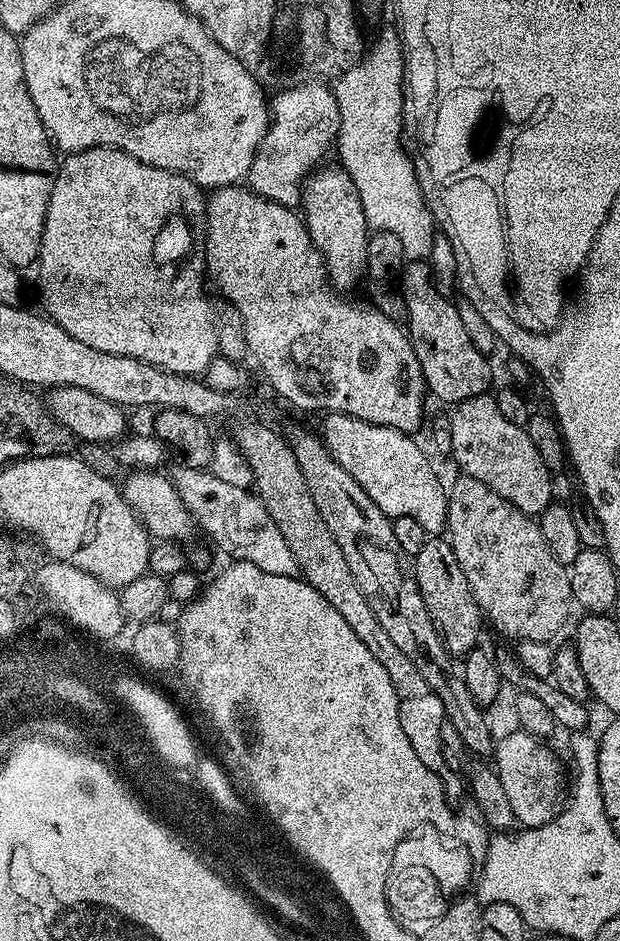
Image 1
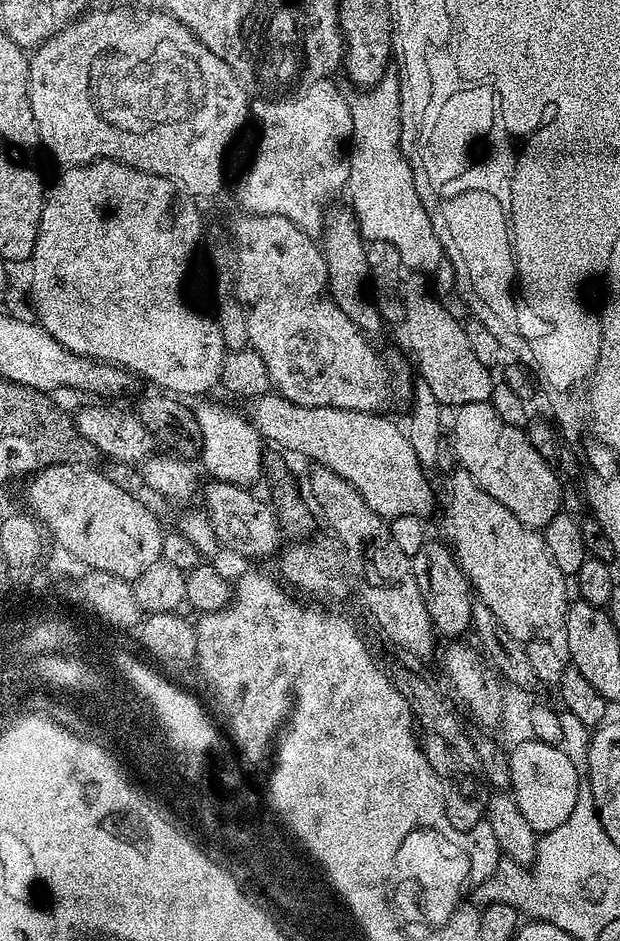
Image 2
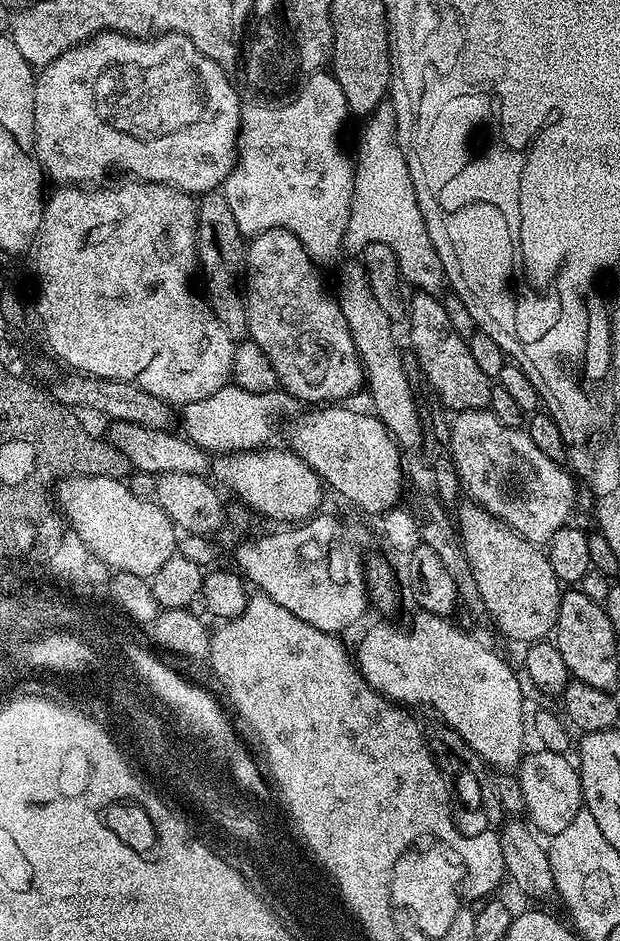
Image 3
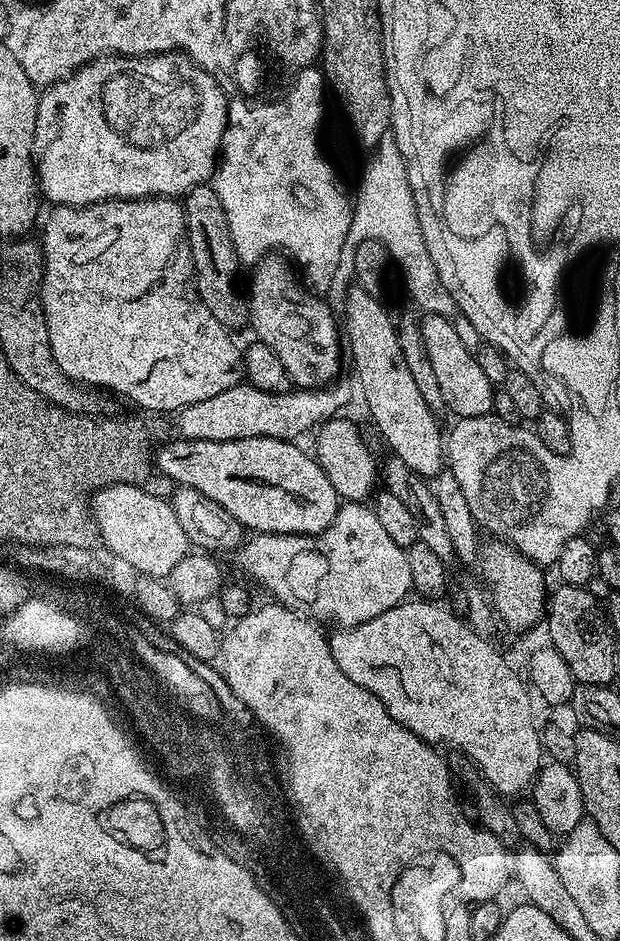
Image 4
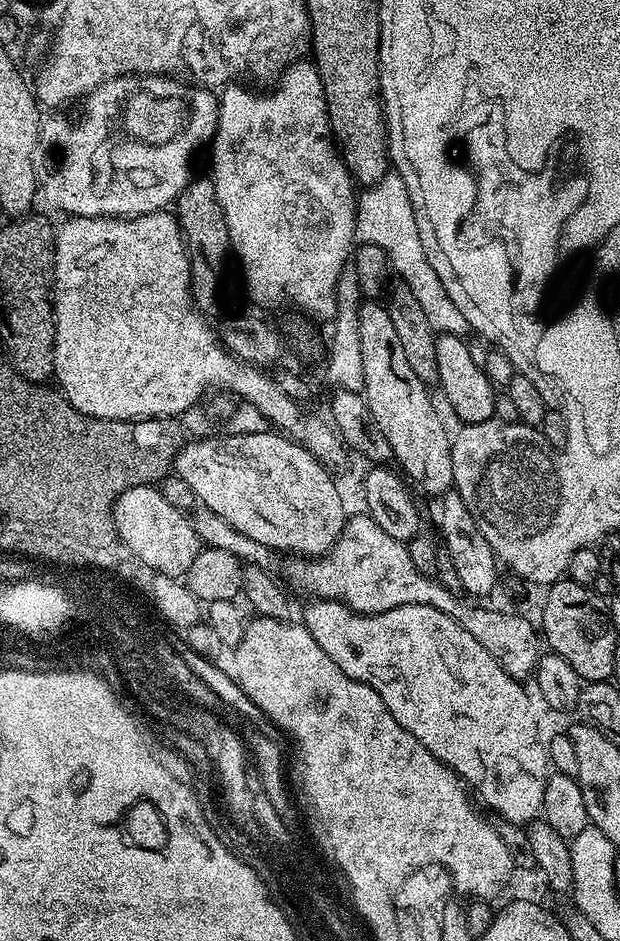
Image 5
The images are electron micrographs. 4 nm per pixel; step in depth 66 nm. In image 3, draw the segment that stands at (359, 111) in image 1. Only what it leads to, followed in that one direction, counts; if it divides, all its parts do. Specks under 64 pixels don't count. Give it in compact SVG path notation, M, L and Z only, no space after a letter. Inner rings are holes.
M372 114L367 117L368 125L360 136L360 149L354 152L354 194L344 235L344 248L360 254L367 244L374 242L390 246L390 250L394 250L394 258L398 258L401 277L409 285L412 283L413 289L439 297L446 288L443 262L424 225L408 161L396 140L393 121L379 116Z

